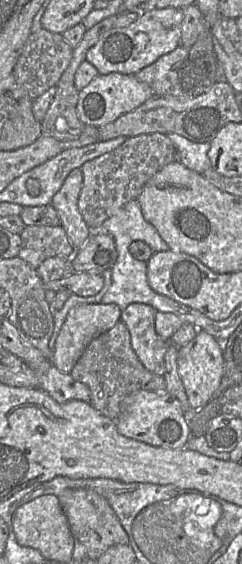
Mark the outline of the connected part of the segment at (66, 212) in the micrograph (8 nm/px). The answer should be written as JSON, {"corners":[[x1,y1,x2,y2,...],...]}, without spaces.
{"corners":[[81,168,72,170,51,201,51,205,59,215,60,225,76,249,82,247,92,234,92,229,85,222,78,207,82,183]]}

